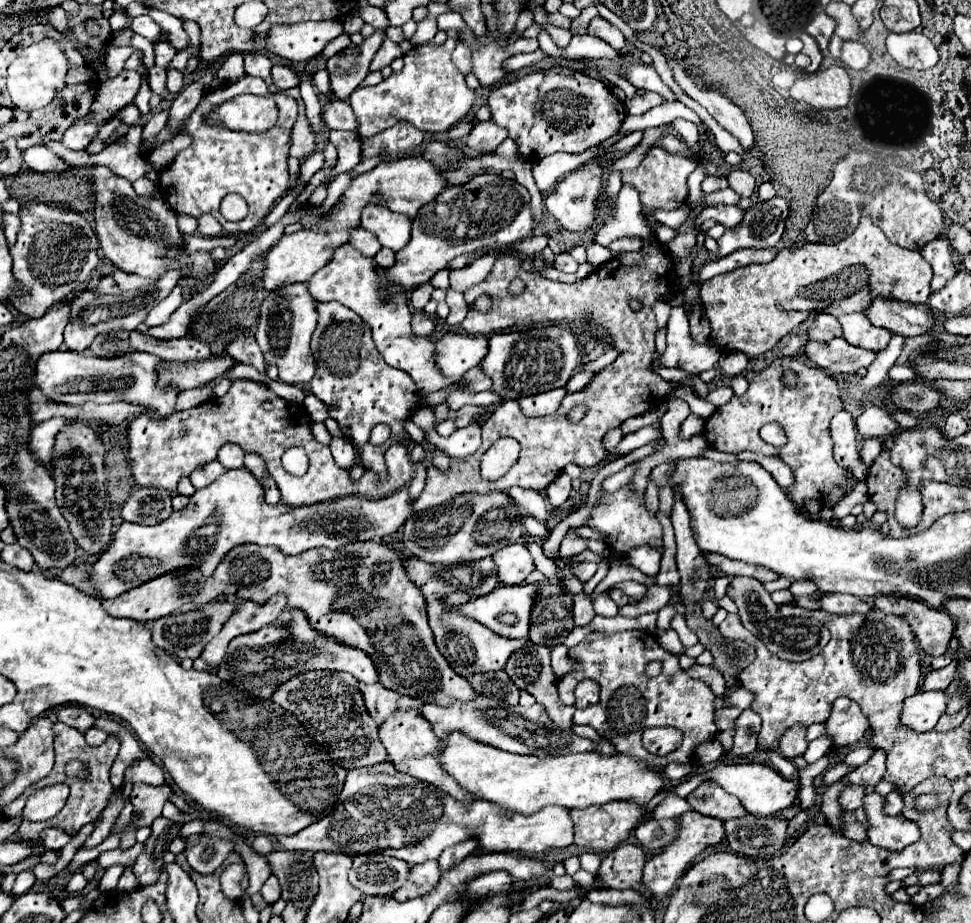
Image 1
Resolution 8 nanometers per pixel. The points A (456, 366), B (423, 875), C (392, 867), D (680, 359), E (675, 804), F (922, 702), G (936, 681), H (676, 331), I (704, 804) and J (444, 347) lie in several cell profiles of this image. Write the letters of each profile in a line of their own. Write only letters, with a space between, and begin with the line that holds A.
A J
B
C
D H
E
F
G
I

